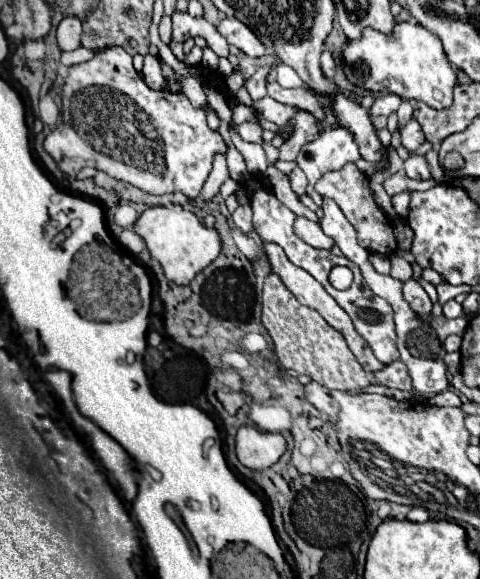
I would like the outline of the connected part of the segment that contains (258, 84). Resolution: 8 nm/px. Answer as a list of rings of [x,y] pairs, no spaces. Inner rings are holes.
[[[277,64],[267,66],[267,68],[259,68],[259,70],[257,70],[249,80],[247,80],[247,90],[249,90],[251,98],[263,98],[263,96],[267,94],[267,90],[265,90],[267,74],[269,74],[269,70],[275,68],[275,66],[277,66]]]

